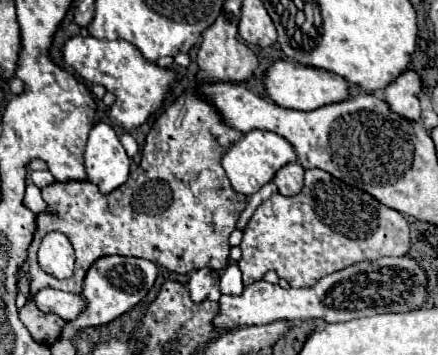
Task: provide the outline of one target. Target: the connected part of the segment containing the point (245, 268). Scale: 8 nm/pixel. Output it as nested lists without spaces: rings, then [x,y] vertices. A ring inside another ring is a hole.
[[[309,169],[305,171],[305,187],[301,189],[301,193],[293,197],[275,193],[255,209],[253,217],[247,221],[243,241],[239,247],[243,251],[239,259],[239,269],[243,273],[245,285],[263,279],[267,271],[277,271],[277,275],[281,279],[287,279],[291,287],[311,287],[321,277],[349,267],[353,263],[373,261],[383,255],[407,255],[411,249],[411,229],[407,219],[399,211],[381,205],[369,193],[345,185],[343,181],[335,179],[333,175],[321,169]]]

